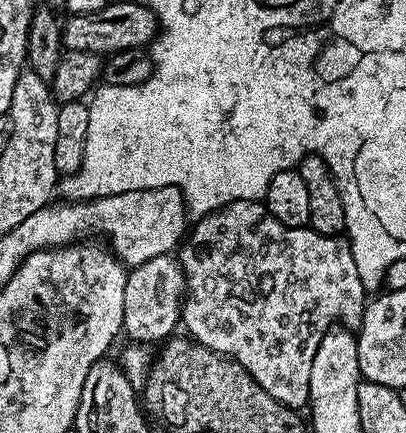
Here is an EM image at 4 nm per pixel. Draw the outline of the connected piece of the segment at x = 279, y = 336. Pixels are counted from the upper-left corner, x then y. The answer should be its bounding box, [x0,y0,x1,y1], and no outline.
[178,200,366,410]

